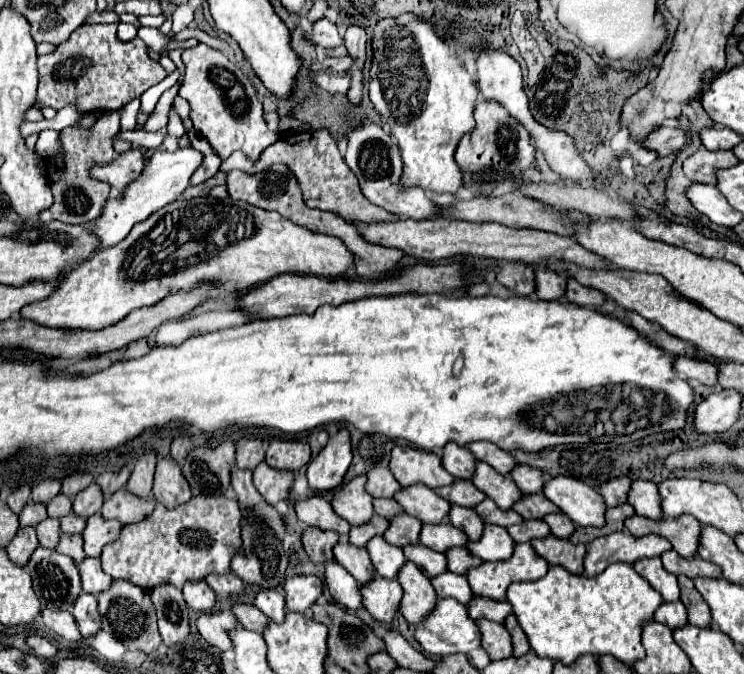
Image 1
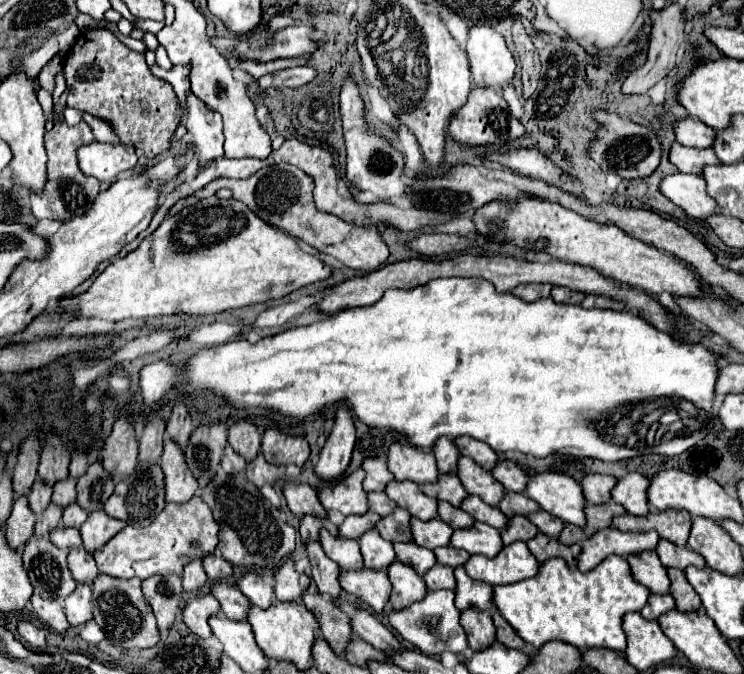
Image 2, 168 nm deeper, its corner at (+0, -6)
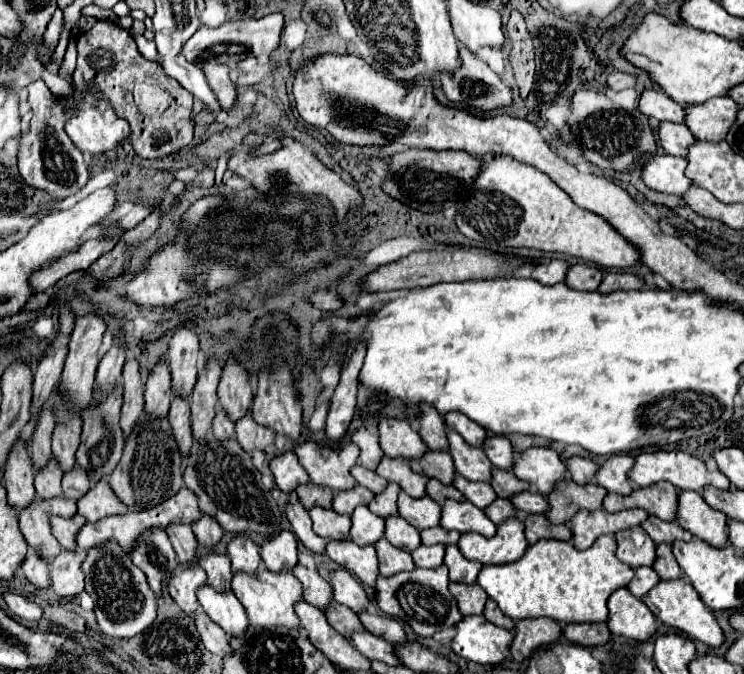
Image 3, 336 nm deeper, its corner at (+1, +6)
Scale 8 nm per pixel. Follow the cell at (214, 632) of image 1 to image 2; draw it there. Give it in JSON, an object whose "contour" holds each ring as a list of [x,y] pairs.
{"contour":[[[208,594],[208,596],[196,596],[192,598],[186,608],[184,608],[184,622],[186,626],[200,638],[210,638],[212,636],[212,628],[208,624],[208,620],[212,616],[220,614],[220,604],[218,600]]]}

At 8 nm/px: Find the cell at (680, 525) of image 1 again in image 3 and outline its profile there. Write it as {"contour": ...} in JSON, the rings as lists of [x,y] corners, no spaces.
{"contour":[[[667,482],[651,484],[647,488],[637,488],[629,496],[619,496],[609,492],[603,500],[607,512],[619,512],[627,508],[643,508],[661,520],[675,520],[677,512],[677,488]]]}

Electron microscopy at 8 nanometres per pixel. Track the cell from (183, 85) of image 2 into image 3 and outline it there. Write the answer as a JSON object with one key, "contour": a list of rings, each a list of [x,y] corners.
{"contour":[[[269,14],[261,20],[253,20],[253,18],[243,18],[243,20],[235,20],[235,22],[227,22],[219,28],[207,28],[201,26],[187,42],[185,42],[185,50],[183,56],[195,64],[195,66],[203,66],[207,62],[229,62],[229,54],[233,52],[233,62],[237,60],[245,60],[245,58],[257,58],[257,56],[267,56],[271,54],[277,46],[279,46],[279,38],[281,38],[281,30],[283,30],[283,14]]]}

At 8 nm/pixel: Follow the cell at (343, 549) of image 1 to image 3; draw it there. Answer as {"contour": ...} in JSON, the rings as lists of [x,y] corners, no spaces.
{"contour":[[[311,508],[309,516],[313,520],[313,530],[325,538],[325,540],[341,540],[345,536],[349,536],[349,528],[351,528],[351,520],[349,516],[337,514],[331,508]]]}

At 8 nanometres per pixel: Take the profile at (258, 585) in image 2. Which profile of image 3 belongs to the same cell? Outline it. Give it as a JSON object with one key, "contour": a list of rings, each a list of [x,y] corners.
{"contour":[[[235,536],[229,546],[227,546],[227,554],[231,558],[231,568],[233,572],[257,572],[259,564],[261,564],[261,556],[259,556],[259,546],[249,538],[249,536]]]}

